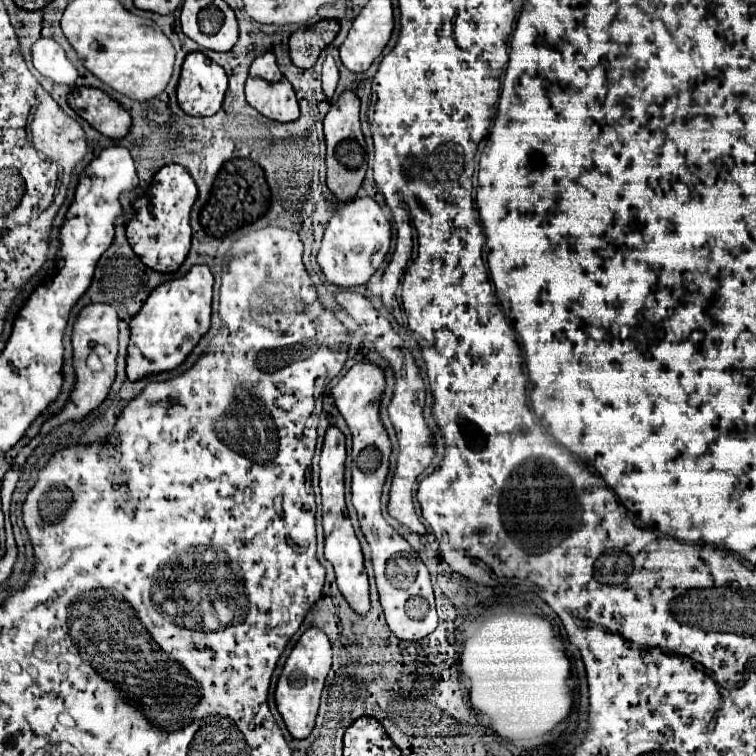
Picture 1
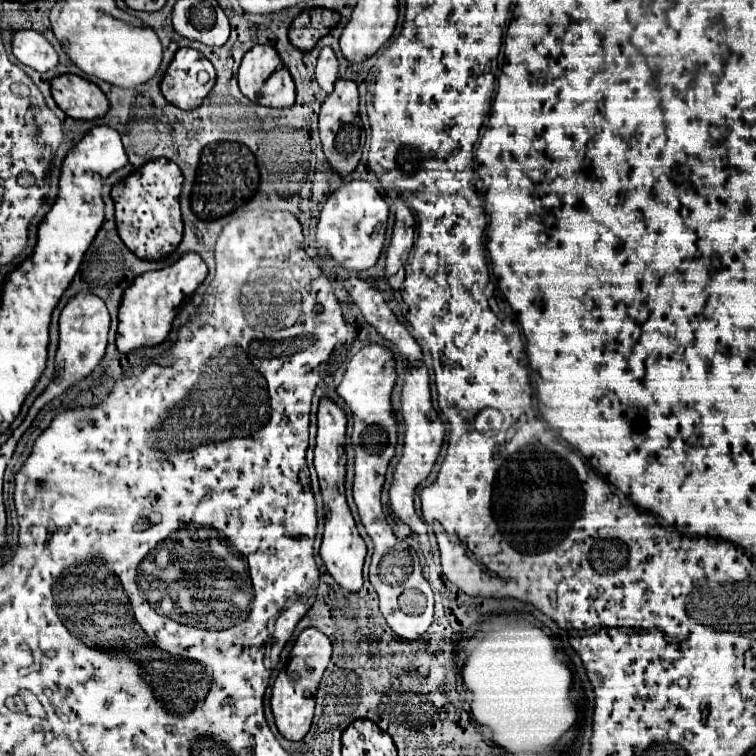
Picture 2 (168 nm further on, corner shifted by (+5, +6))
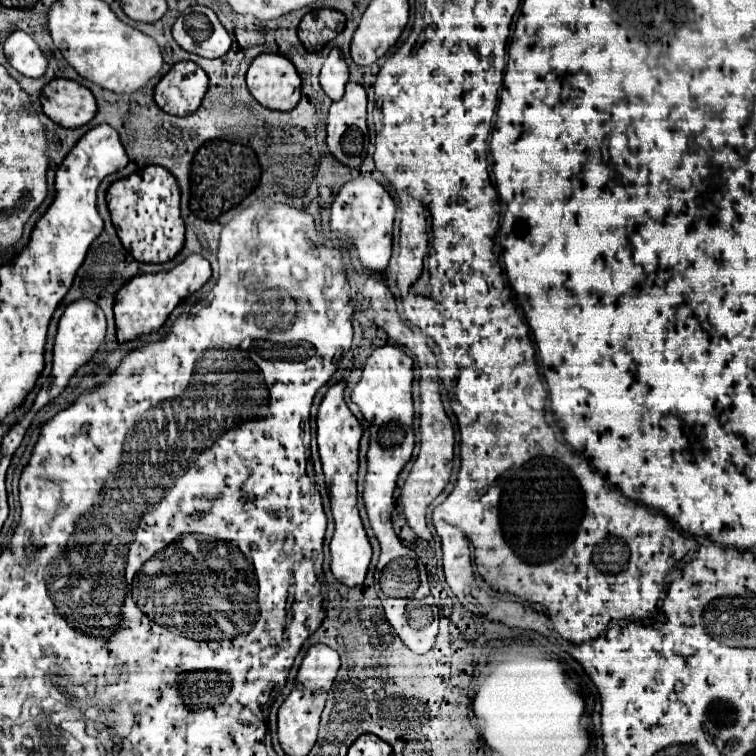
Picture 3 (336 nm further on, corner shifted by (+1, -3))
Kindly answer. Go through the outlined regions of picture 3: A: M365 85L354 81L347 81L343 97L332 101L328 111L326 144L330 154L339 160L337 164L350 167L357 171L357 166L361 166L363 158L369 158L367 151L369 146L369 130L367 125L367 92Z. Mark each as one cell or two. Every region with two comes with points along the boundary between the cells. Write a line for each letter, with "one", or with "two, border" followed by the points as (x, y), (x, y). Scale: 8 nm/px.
A: one

